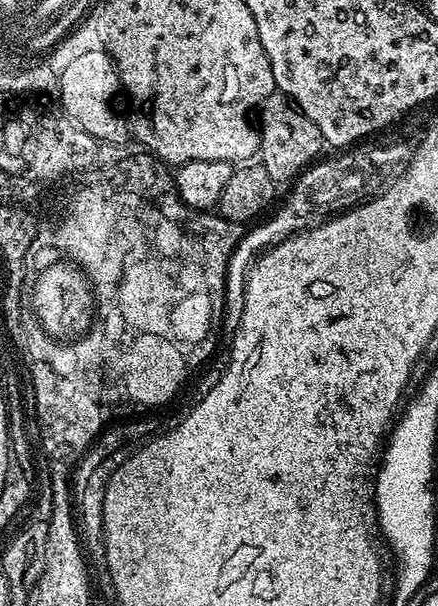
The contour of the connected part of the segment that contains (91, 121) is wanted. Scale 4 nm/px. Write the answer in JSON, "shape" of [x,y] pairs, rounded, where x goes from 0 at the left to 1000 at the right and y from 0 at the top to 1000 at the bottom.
{"shape":[[[228,78],[192,86],[174,94],[153,114],[135,124],[139,134],[137,178],[153,193],[169,201],[189,218],[205,219],[224,234],[242,233],[249,239],[276,239],[297,231],[299,221],[283,191],[267,188],[258,165],[272,160],[272,135],[267,114],[247,87]]]}

